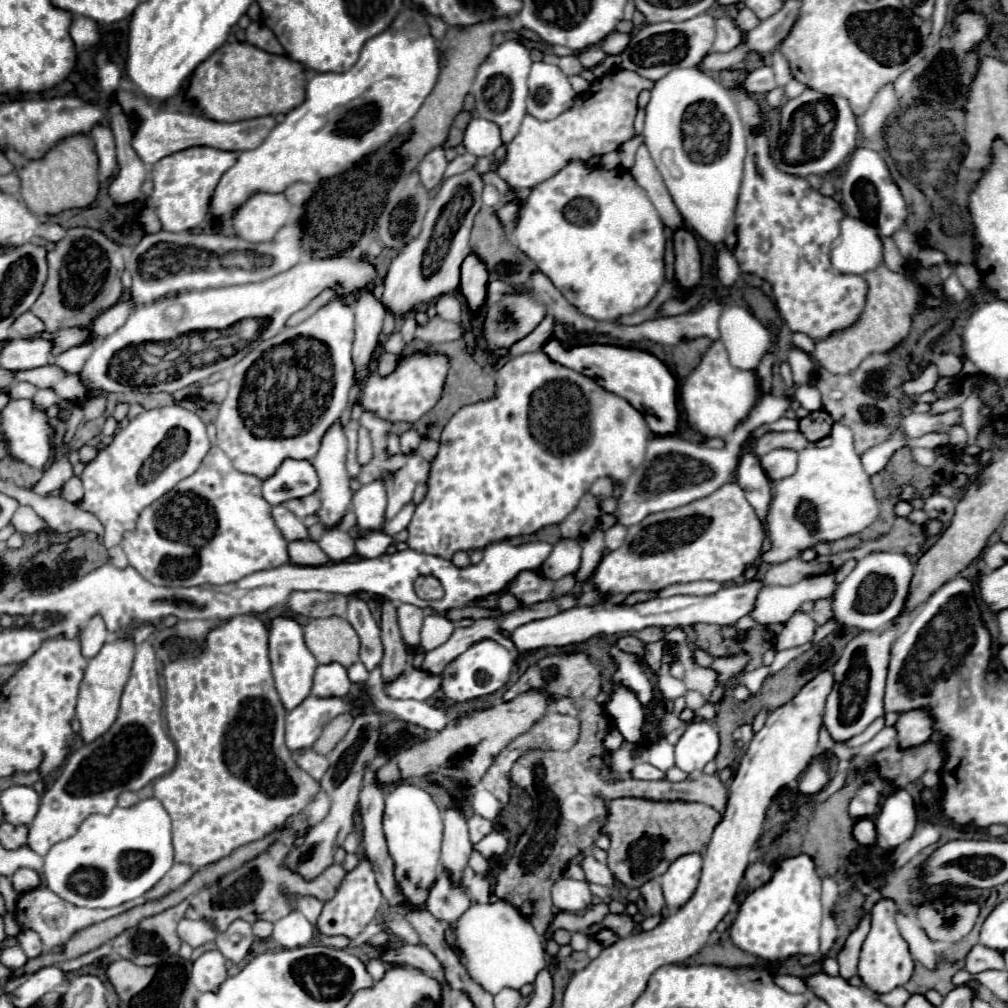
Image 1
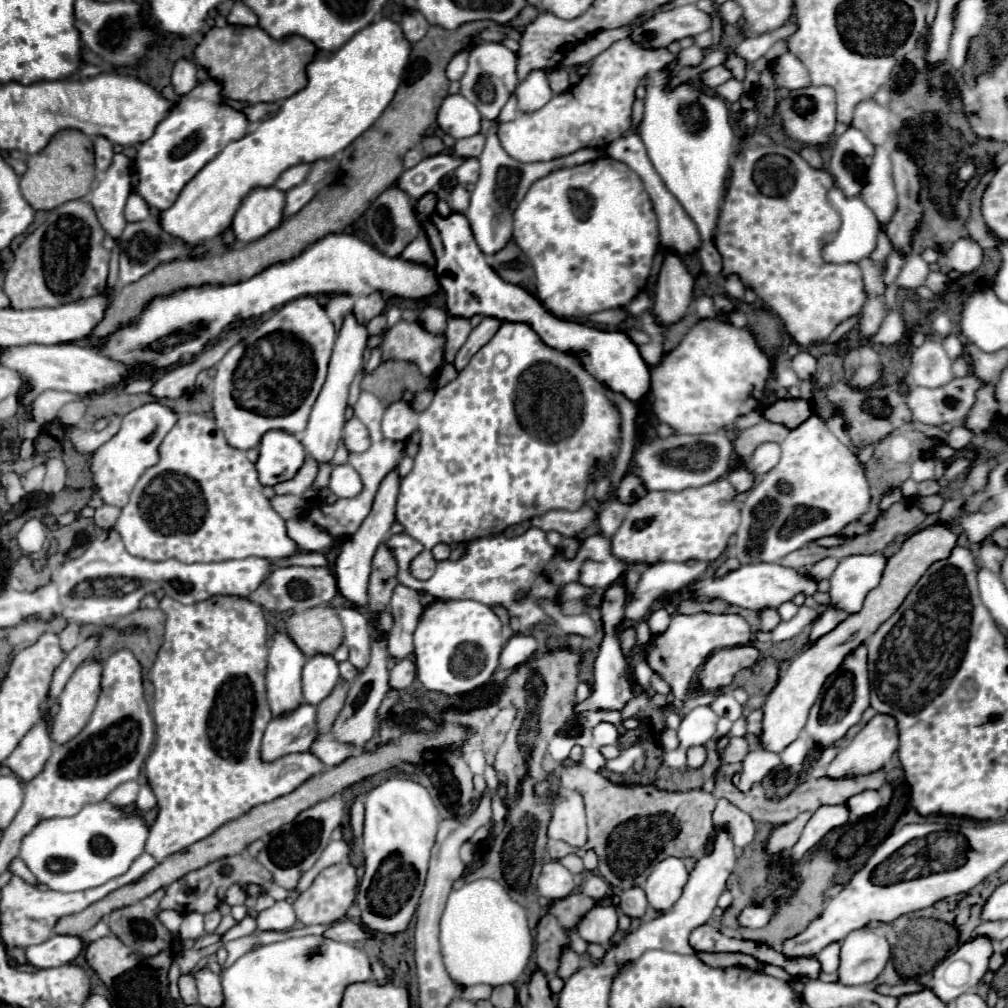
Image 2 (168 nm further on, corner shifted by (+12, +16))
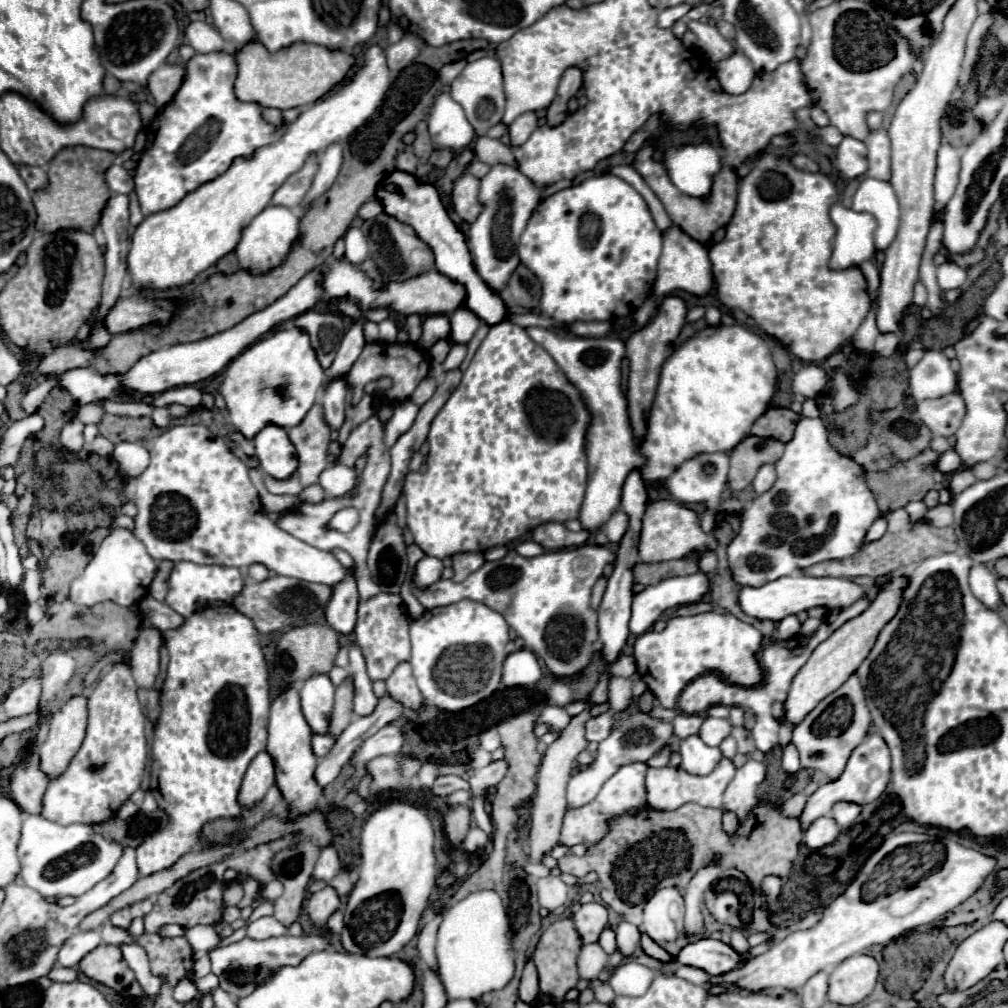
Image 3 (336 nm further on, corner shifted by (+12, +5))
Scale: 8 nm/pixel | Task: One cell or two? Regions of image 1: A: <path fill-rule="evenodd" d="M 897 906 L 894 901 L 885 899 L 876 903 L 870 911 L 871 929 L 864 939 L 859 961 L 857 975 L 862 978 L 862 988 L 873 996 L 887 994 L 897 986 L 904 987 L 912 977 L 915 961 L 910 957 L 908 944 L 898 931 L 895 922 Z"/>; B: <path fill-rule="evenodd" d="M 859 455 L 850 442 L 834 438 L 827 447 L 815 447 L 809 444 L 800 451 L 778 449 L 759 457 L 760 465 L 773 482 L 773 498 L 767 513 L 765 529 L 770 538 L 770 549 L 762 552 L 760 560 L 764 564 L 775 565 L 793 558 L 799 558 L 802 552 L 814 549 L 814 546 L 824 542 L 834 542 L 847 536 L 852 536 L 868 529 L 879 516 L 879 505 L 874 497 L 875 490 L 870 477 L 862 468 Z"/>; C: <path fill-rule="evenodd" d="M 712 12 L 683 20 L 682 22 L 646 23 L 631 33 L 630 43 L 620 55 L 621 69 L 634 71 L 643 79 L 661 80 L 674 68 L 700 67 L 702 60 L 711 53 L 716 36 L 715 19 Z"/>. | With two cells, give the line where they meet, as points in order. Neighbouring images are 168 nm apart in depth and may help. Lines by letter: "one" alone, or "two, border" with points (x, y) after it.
A: one
B: two, border (797, 451), (795, 470), (790, 475), (773, 482)
C: one

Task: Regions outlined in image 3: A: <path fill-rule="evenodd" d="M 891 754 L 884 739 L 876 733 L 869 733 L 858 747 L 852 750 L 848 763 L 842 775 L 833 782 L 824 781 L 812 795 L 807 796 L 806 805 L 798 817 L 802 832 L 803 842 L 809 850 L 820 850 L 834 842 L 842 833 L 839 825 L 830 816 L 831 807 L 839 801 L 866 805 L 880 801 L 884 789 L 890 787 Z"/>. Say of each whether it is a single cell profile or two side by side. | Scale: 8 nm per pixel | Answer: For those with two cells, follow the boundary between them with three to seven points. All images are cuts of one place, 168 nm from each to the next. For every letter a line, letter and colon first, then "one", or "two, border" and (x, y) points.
A: two, border (829, 815), (818, 816), (803, 832)

